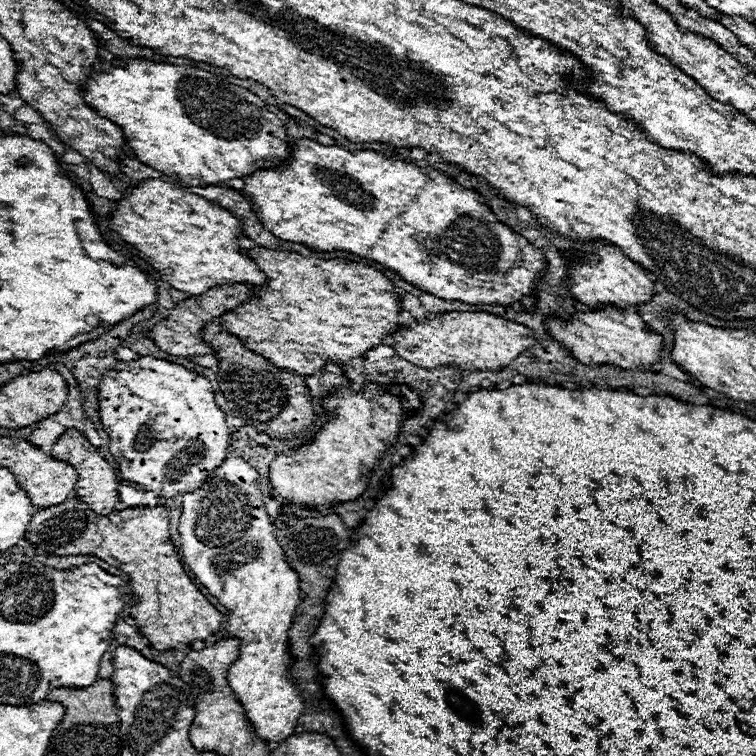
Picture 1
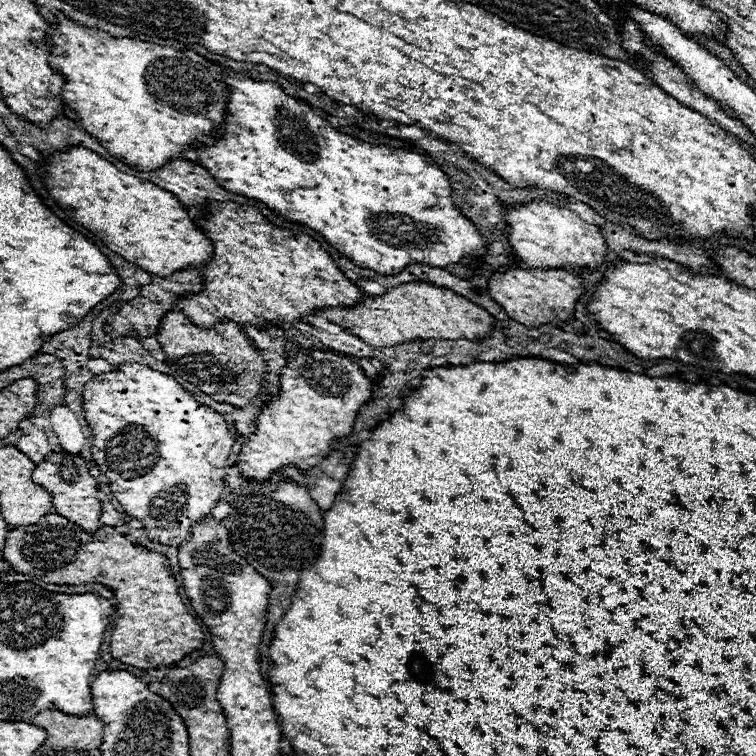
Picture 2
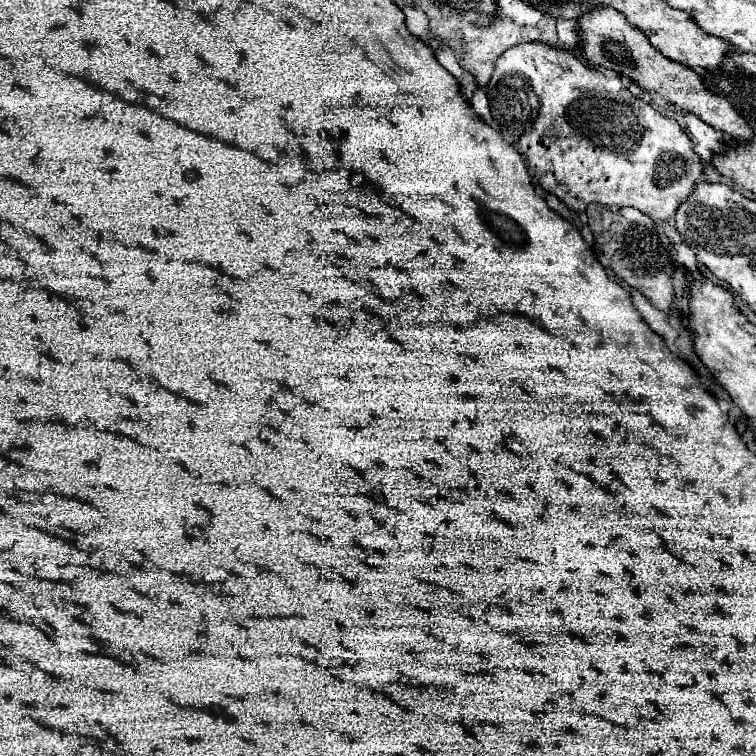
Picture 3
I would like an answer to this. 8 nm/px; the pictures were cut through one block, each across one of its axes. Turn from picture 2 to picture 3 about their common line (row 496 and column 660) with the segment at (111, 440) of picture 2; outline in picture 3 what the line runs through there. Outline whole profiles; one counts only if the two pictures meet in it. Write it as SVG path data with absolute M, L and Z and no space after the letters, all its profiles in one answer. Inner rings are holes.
M542 42L508 48L496 60L496 70L488 82L488 100L500 132L514 146L520 146L538 186L574 212L582 212L588 204L598 202L616 208L632 206L654 222L666 222L674 218L676 208L702 176L702 164L692 150L692 140L672 118L662 116L650 104L632 96L618 76L604 76L600 70L582 64L568 50Z

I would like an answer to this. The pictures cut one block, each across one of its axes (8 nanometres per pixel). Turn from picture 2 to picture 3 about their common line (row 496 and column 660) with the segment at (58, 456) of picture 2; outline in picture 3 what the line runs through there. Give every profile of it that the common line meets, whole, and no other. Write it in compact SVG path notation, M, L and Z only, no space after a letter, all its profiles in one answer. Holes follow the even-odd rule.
M596 8L594 12L586 12L584 16L580 16L576 22L580 32L580 54L592 66L602 66L602 68L614 70L616 74L628 76L632 82L638 82L640 88L644 88L646 92L660 94L670 104L696 114L712 128L722 130L738 140L752 138L752 128L746 124L746 120L740 118L740 114L726 98L714 96L694 70L686 68L684 64L676 64L666 56L662 56L658 50L654 50L648 38L640 30L630 26L626 18L614 8Z

